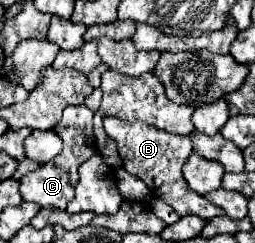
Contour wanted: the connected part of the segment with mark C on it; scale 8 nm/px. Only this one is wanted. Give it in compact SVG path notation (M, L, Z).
M69 105L63 111L63 117L59 125L53 129L55 133L61 133L63 139L63 151L49 163L41 165L39 169L27 173L25 177L19 179L19 193L23 201L33 201L41 207L55 207L55 209L65 209L67 203L73 199L73 187L79 179L79 165L89 161L89 157L95 153L95 135L93 135L93 111L89 111L85 105Z

